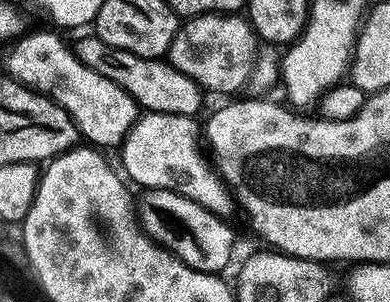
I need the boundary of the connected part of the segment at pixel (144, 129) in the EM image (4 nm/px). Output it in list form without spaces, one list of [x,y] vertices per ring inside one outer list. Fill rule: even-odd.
[[[143,113],[120,147],[122,164],[126,168],[125,177],[135,187],[143,186],[143,191],[171,190],[200,204],[211,214],[223,220],[229,219],[229,214],[236,207],[235,195],[212,165],[203,147],[197,146],[197,142],[200,142],[200,126],[194,122],[197,121],[188,114]]]

